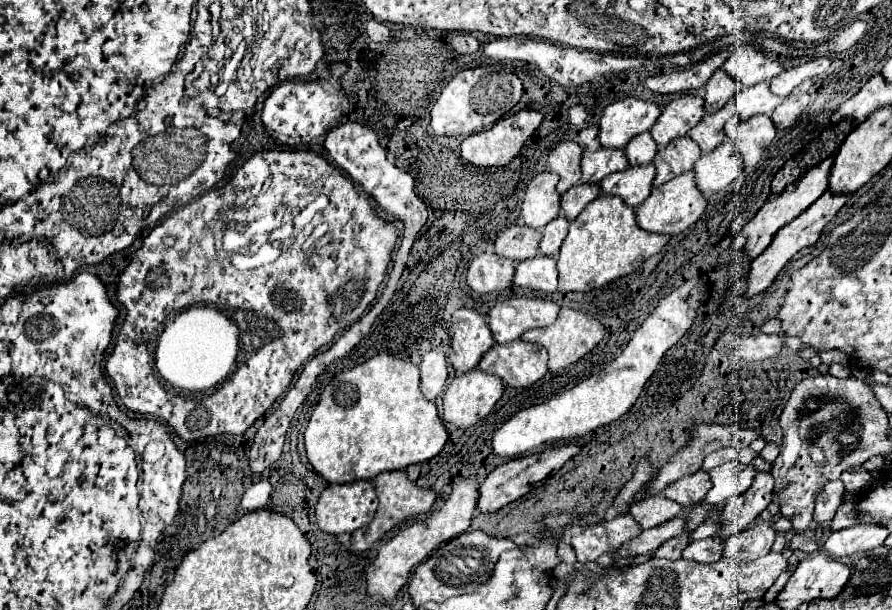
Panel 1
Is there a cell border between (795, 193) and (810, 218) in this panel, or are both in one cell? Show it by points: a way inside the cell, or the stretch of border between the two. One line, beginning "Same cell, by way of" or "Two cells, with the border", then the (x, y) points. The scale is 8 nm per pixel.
Two cells, with the border (752, 260), (756, 259), (769, 247), (779, 229), (791, 223), (795, 217), (799, 217), (805, 209), (811, 207), (828, 190)

